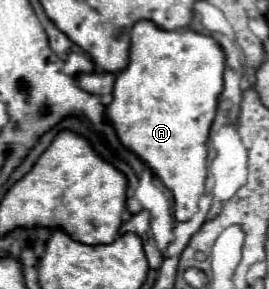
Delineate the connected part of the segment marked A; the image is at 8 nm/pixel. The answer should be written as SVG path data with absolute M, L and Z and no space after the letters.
M138 21L132 29L132 45L128 67L116 75L114 99L108 105L108 119L114 123L120 141L126 149L136 153L174 195L176 221L188 221L198 211L198 199L204 193L208 173L208 135L216 117L218 97L222 93L222 73L226 67L226 53L214 37L196 33L192 29L166 31L154 21Z

